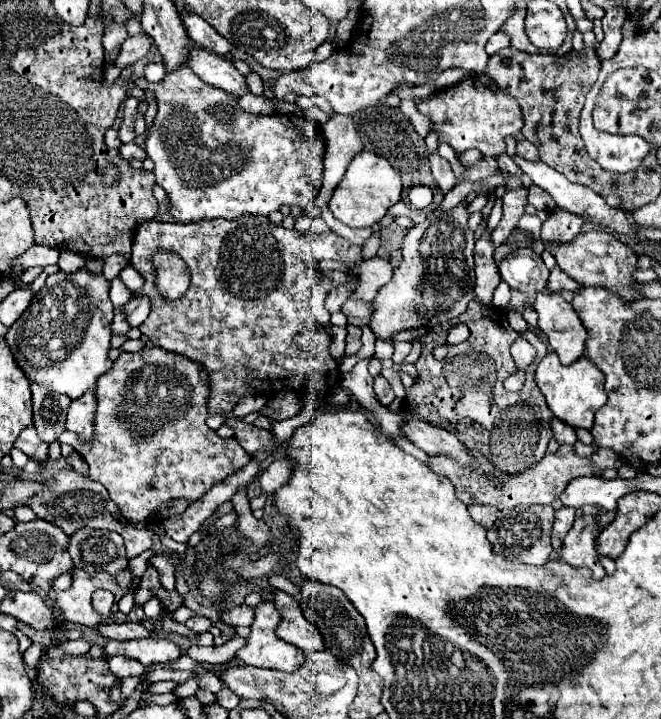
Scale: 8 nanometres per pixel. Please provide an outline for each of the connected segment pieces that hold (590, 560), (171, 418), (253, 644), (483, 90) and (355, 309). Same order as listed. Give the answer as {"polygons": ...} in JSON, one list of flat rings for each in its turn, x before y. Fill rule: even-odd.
{"polygons":[[[585,513,583,517,575,519,575,525,563,539,563,545,559,549,559,561,571,565,571,567,587,567,593,571,593,579,603,579,605,569,599,563,599,557,595,553,595,537,599,535,599,529,595,525,593,513]],[[143,347,139,353,121,353,113,363,113,369,97,379,93,439,83,441,77,433,63,431,59,441,71,445,85,459,89,465,89,477,107,487,111,499,119,505,127,521,153,523,155,515,171,507,177,499,185,499,187,503,203,499,213,485,251,461,251,455,235,439,223,439,209,429,205,421,209,417,209,393,207,371,179,353,161,347]],[[261,599,261,603,255,607,255,619,251,625,251,633,247,637,247,643,237,651,237,657,245,663,245,665,253,665,253,667,263,667,263,669,277,669,277,671,297,671,303,661,305,661,305,651,301,651,295,645,289,645,287,641,281,641,275,633,275,629,281,623,281,615,275,607,275,603,271,599]],[[473,73,457,85,435,91,425,99,417,97,413,101,417,105,417,111,429,117,433,125,431,131,439,133,441,143,449,143,457,155,469,149,477,149,481,153,481,161,477,161,475,165,463,165,463,177,471,183,485,181,489,175,495,175,499,171,497,157,505,153,505,137,517,135,523,129,523,113,519,103,485,73]],[[345,301,341,311,347,317,369,317,371,315,371,303,357,303,357,301]]]}

